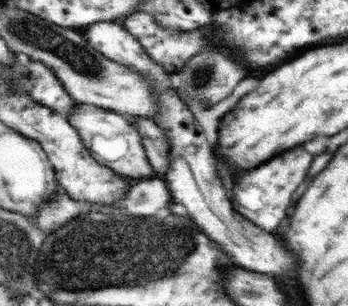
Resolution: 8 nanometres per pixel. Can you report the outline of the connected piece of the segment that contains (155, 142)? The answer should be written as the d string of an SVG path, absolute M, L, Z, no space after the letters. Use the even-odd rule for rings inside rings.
M128 116L127 118L139 127L140 135L143 136L144 149L148 161L154 166L155 175L164 176L171 162L171 149L164 135L165 130L152 119L140 118L140 116Z

